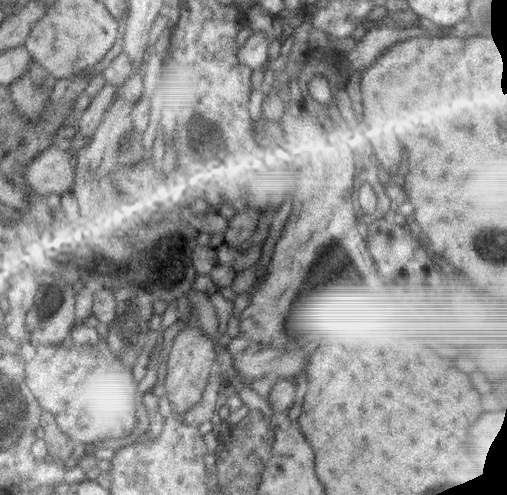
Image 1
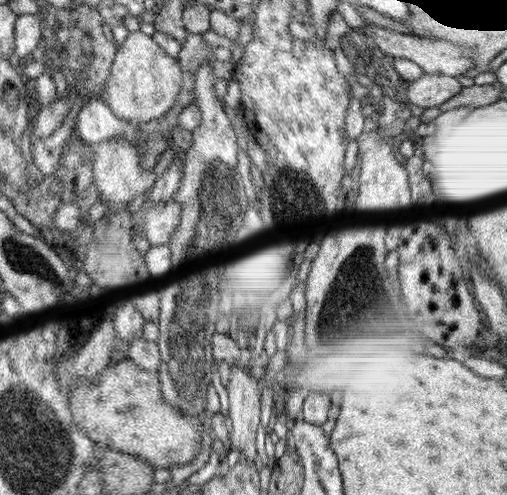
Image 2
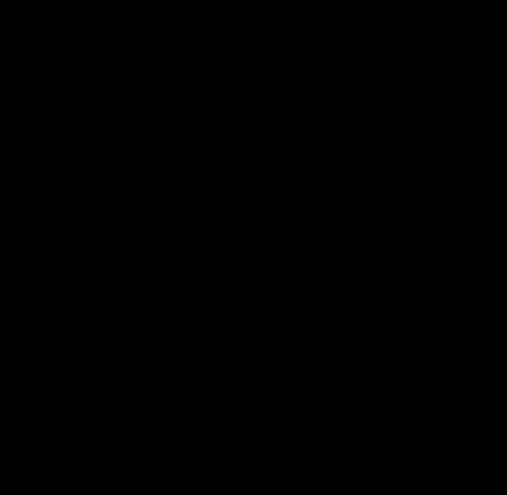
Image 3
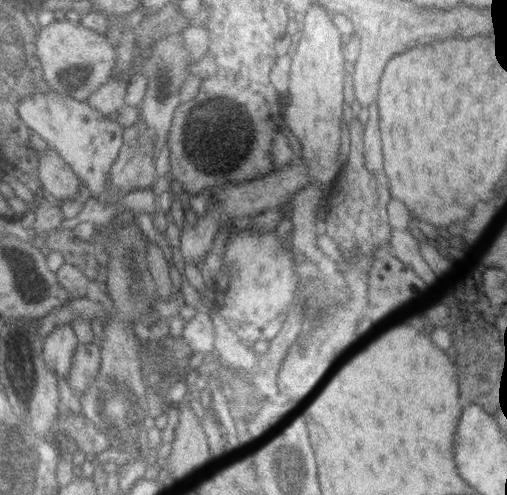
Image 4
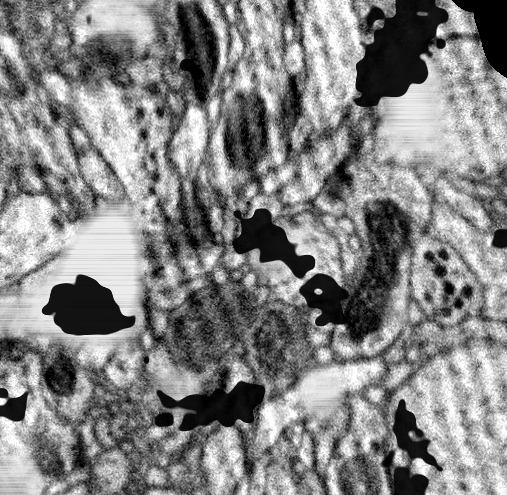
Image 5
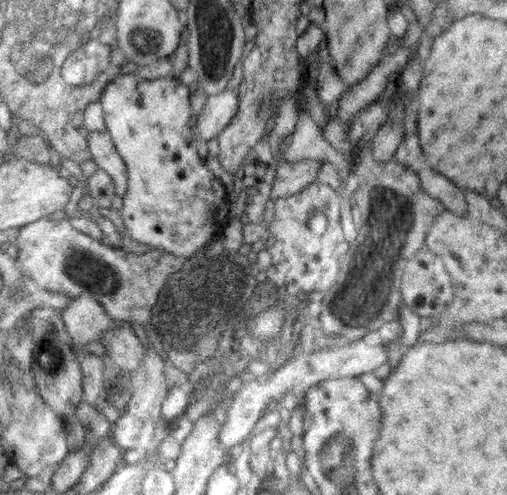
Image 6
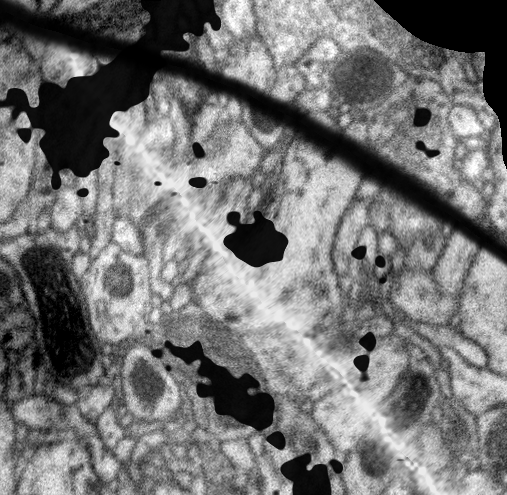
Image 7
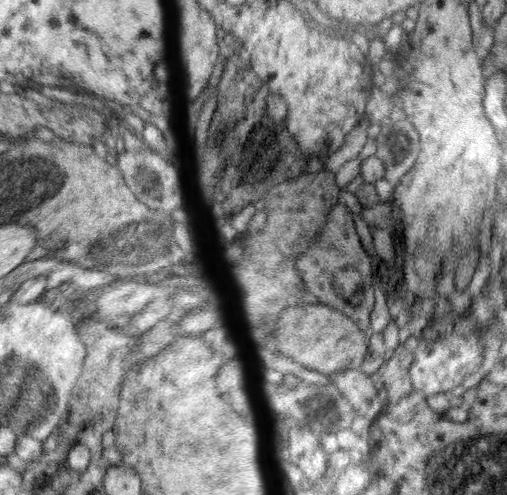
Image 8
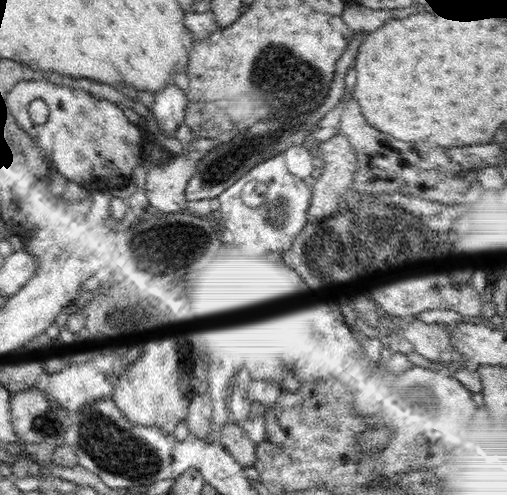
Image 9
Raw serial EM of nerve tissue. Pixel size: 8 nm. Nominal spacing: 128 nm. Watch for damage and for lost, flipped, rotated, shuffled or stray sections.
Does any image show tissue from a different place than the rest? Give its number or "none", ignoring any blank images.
8

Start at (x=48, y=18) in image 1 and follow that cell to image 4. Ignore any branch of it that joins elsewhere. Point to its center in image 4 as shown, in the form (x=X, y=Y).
(x=74, y=60)

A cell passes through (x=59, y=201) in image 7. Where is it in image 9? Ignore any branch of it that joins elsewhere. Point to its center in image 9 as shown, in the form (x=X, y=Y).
(x=329, y=186)

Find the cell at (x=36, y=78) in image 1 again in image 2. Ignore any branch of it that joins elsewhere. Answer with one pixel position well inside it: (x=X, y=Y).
(x=117, y=170)

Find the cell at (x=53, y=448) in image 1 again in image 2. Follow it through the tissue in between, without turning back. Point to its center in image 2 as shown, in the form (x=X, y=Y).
(x=129, y=472)

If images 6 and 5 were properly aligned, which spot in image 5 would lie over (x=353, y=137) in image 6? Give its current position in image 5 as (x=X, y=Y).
(x=344, y=165)

